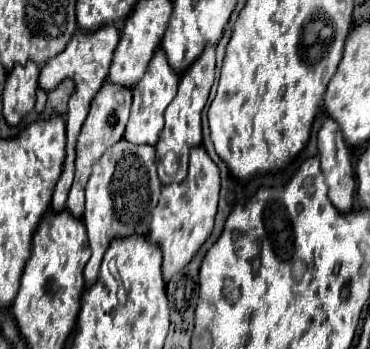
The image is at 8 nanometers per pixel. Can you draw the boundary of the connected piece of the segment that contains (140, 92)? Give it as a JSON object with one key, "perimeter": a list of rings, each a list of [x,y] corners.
{"perimeter":[[[161,49],[155,51],[153,59],[149,61],[149,67],[143,75],[143,79],[133,87],[133,107],[131,107],[131,117],[125,129],[125,139],[137,145],[155,145],[155,139],[159,139],[159,131],[163,129],[163,111],[167,109],[167,105],[171,103],[171,99],[175,97],[177,91],[177,83],[179,77],[177,73],[171,69],[171,65],[167,63],[167,57]]]}

